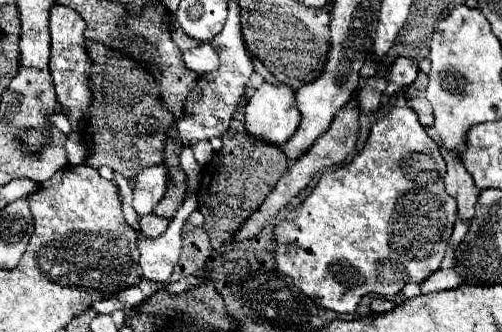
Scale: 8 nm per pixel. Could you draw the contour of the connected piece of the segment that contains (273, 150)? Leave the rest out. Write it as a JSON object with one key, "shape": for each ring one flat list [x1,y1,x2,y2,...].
{"shape":[[242,97,238,111,232,119,230,129,222,137,222,149,212,157,208,165,202,167,202,185,198,191,198,209,204,215,204,231,210,237,210,245,220,249,234,239,234,233,244,225,244,221,264,203,268,193,274,189,280,175,286,171,286,155,276,145,266,145,266,141,254,141,244,127,244,109,248,97]]}

